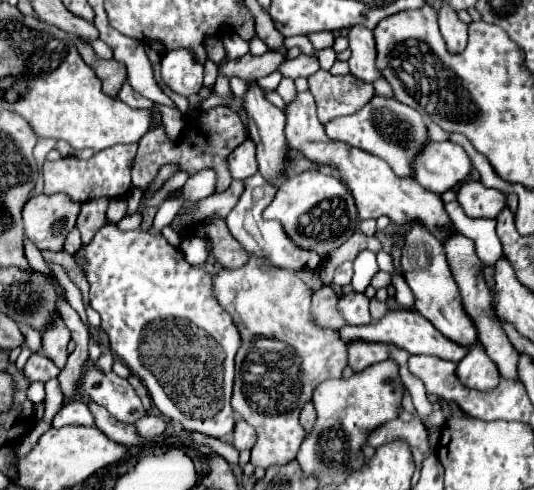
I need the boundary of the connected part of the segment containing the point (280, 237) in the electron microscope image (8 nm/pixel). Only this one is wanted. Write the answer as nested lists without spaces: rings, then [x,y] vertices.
[[[260,174],[250,176],[248,180],[244,180],[244,192],[242,192],[240,200],[236,202],[232,212],[226,216],[226,226],[228,226],[230,234],[242,244],[242,248],[250,256],[266,260],[266,262],[270,262],[272,266],[278,266],[278,268],[300,270],[300,268],[304,268],[308,264],[312,250],[304,250],[298,244],[294,244],[280,222],[262,218],[262,212],[272,202],[274,194],[276,194],[276,188],[272,184],[268,184]]]

